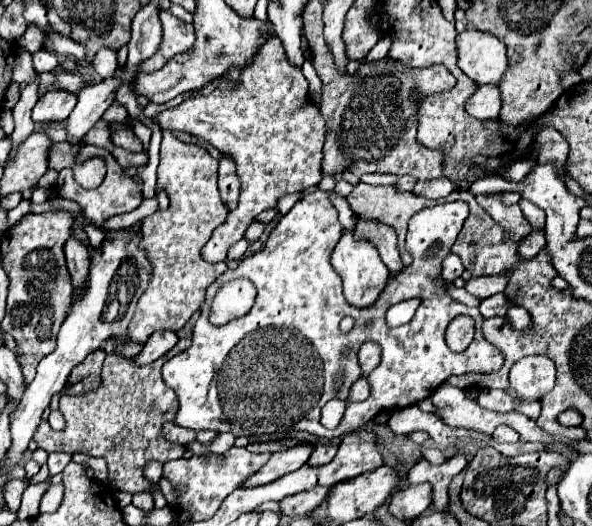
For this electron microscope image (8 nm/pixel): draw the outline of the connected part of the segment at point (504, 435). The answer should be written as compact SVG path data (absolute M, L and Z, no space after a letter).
M503 424L503 426L497 426L497 428L495 428L493 440L495 440L495 442L501 442L501 444L503 444L503 442L519 442L521 436L519 436L513 428L509 428L509 426Z

